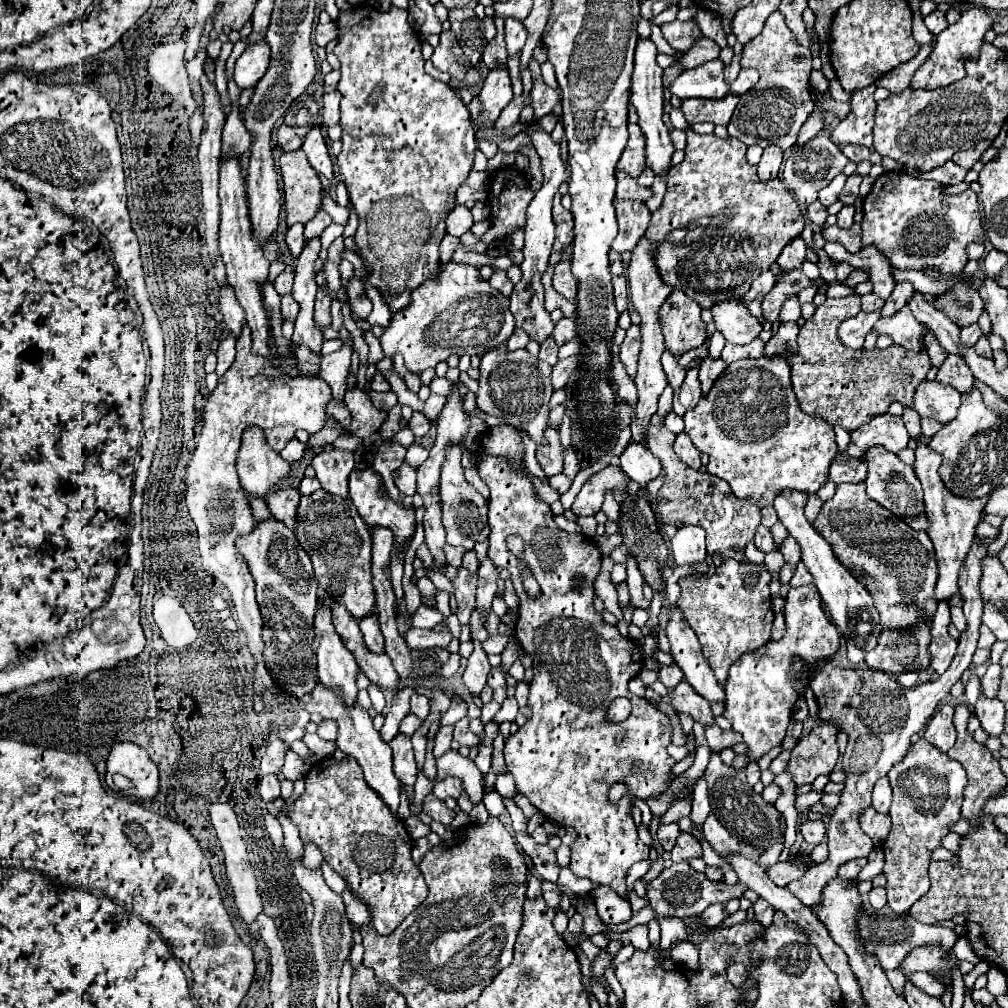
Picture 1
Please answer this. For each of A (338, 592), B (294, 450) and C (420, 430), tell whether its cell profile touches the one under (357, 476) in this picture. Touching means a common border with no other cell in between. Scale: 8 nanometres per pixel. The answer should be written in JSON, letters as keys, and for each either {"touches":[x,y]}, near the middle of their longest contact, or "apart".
{"A":{"touches":[358,514]},"B":"apart","C":"apart"}

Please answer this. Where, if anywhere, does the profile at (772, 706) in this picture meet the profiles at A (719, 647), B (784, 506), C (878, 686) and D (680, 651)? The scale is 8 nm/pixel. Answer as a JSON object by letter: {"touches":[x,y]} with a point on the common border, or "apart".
{"A":{"touches":[740,656]},"B":{"touches":[826,610]},"C":{"touches":[813,670]},"D":{"touches":[725,693]}}

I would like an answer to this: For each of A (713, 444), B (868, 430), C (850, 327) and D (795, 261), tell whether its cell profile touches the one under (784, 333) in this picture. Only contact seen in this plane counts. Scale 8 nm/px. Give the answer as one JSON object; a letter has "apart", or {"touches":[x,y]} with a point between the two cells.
{"A":{"touches":[774,356]},"B":"apart","C":"apart","D":"apart"}

